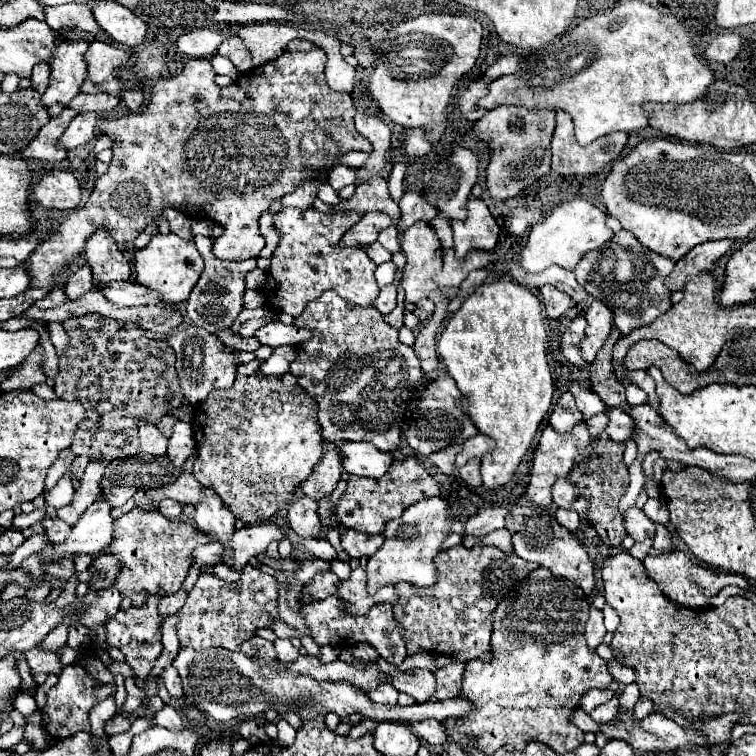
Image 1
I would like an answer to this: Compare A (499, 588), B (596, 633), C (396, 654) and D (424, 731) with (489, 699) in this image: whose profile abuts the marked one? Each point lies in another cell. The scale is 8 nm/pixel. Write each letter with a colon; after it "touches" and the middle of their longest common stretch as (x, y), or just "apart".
A: touches (492, 619)
B: touches (584, 630)
C: apart
D: touches (443, 729)

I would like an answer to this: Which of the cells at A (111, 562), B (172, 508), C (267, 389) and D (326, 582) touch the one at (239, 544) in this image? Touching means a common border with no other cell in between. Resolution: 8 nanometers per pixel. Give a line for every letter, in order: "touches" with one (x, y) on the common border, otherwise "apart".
A: apart
B: apart
C: touches (253, 524)
D: apart

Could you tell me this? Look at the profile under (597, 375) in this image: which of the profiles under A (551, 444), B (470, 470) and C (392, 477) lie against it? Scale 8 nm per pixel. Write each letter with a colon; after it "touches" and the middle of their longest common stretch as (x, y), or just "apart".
A: apart
B: apart
C: apart

